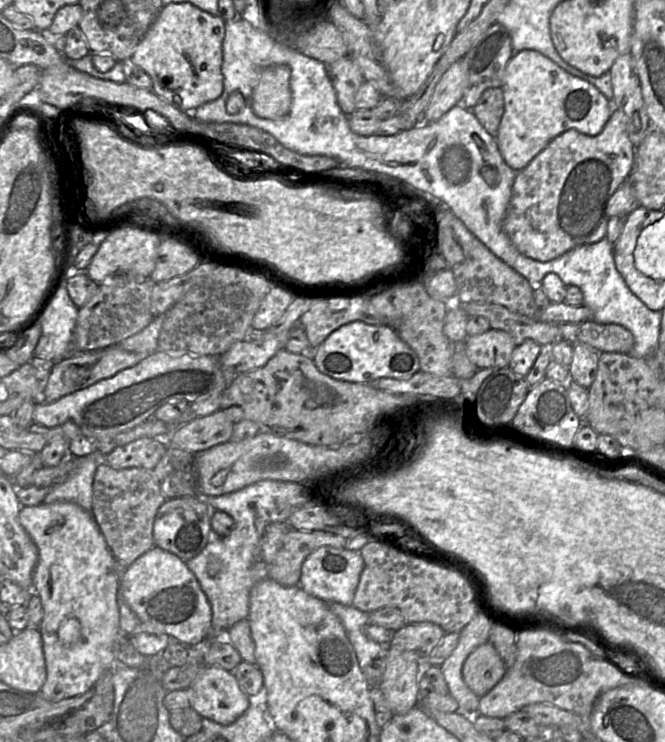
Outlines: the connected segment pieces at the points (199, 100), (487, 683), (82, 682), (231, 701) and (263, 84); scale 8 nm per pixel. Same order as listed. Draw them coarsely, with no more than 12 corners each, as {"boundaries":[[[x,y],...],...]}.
{"boundaries":[[[161,8],[131,59],[192,113],[223,93],[225,21]],[[488,641],[467,657],[462,677],[480,698],[502,680],[503,659]],[[73,502],[21,506],[42,697],[114,668],[117,559]],[[204,665],[191,707],[223,726],[251,705],[233,672]],[[270,66],[252,93],[256,116],[291,108],[290,70]]]}

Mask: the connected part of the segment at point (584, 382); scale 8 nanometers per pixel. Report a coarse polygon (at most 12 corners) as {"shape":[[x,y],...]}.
{"shape":[[572,345],[569,380],[589,389],[597,375],[599,352]]}

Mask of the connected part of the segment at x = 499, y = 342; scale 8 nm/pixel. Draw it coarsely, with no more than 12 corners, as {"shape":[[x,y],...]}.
{"shape":[[502,330],[468,336],[466,354],[478,369],[509,367],[517,347]]}

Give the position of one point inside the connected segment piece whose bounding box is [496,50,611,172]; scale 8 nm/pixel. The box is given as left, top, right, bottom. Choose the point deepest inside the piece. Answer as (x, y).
(541, 100)

